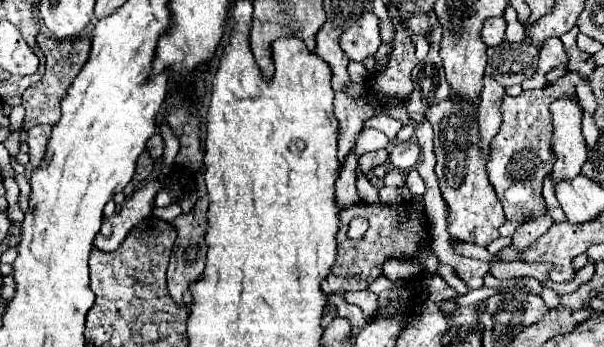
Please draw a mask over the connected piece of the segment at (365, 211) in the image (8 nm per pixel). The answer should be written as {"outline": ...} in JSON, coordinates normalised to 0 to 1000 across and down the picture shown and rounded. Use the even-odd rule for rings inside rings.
{"outline":[[[596,582],[596,588],[586,588],[579,599],[570,599],[570,605],[563,605],[563,663],[556,674],[560,732],[556,732],[556,749],[546,772],[546,790],[530,818],[530,836],[536,847],[570,847],[570,841],[576,841],[576,824],[586,818],[586,807],[593,807],[593,790],[603,807],[603,818],[613,818],[626,795],[632,795],[632,767],[639,749],[682,744],[689,726],[705,715],[709,686],[712,686],[712,674],[709,674],[705,617],[702,617],[702,605],[695,611],[695,599],[689,588],[682,594],[682,582],[662,582],[656,594],[646,594],[636,582],[626,582],[626,588]],[[589,622],[606,628],[613,640],[613,657],[596,692],[579,692],[573,680],[576,640]],[[579,778],[586,778],[583,801],[579,801]]]}

